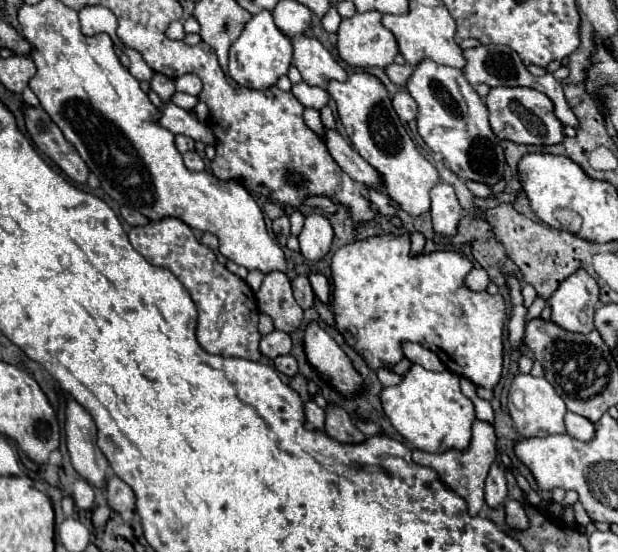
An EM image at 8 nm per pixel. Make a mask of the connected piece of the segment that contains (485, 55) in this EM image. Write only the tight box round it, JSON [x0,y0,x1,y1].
[463,46,579,128]

